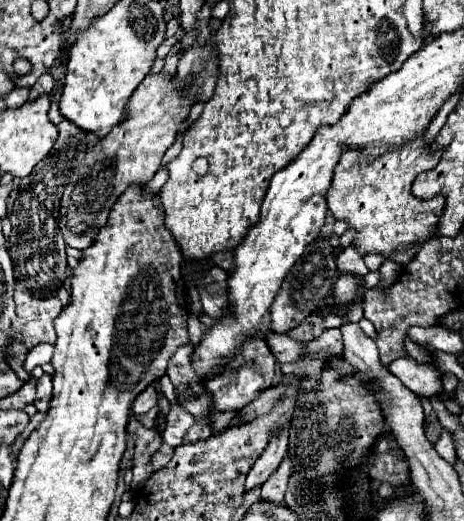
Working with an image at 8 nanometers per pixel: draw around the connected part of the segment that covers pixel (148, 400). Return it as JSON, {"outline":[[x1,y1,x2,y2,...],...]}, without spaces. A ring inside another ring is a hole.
{"outline":[[151,384,151,388,141,392,141,396,137,396,137,400,133,402,133,414,139,418,139,416,147,414,153,406,157,406,157,390]]}

